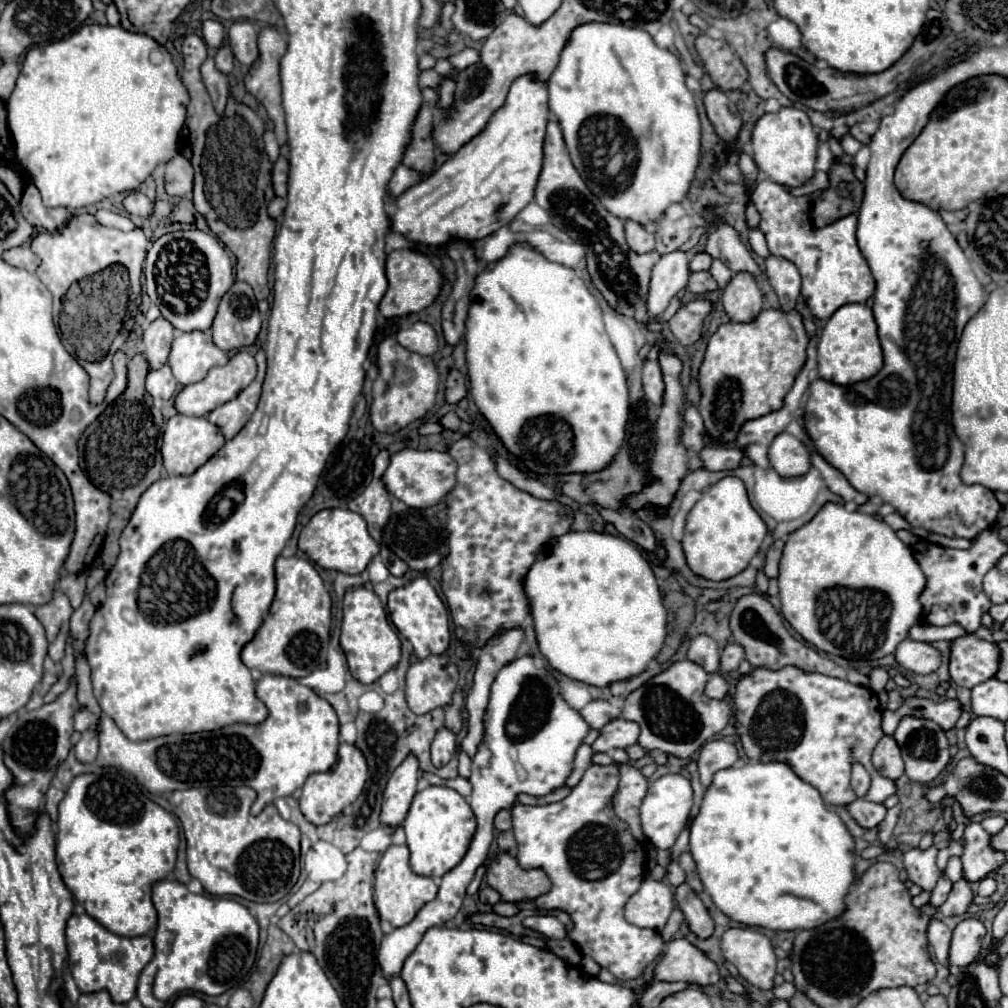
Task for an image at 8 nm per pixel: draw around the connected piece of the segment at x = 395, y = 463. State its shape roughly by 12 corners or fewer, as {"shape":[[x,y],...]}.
{"shape":[[405,447],[383,481],[415,509],[437,505],[455,487],[449,453]]}

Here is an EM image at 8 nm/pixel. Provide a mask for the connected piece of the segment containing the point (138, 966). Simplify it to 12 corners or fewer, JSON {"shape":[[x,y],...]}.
{"shape":[[87,913],[67,921],[81,993],[135,997],[153,939],[119,937]]}

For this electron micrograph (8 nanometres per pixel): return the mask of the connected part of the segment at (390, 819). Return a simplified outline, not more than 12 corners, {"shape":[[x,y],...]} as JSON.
{"shape":[[415,755],[393,771],[381,811],[383,825],[403,823],[415,795]]}

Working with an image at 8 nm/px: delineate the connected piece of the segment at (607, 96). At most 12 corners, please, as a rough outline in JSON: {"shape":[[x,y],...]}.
{"shape":[[579,25],[549,77],[619,219],[687,197],[701,123],[647,31]]}

